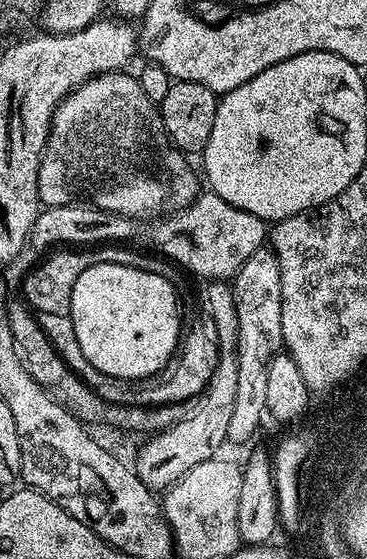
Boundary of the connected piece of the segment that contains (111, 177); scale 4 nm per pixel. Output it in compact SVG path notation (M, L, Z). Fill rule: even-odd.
M113 72L111 74L97 74L95 78L86 80L77 90L72 90L55 103L54 109L50 114L50 125L48 128L48 141L44 144L44 152L40 156L40 167L38 168L38 192L40 193L40 201L45 207L49 206L66 206L73 201L75 194L80 194L83 190L88 190L92 186L91 201L99 206L101 210L108 210L112 214L121 214L123 218L131 218L133 220L156 220L161 216L167 215L169 212L181 210L183 206L189 206L195 200L202 190L202 182L194 171L188 167L189 159L181 154L175 148L167 148L161 152L157 158L151 158L148 154L140 151L140 142L144 142L148 138L148 109L153 109L153 102L146 98L142 88L140 87L138 77L128 75L128 72Z

